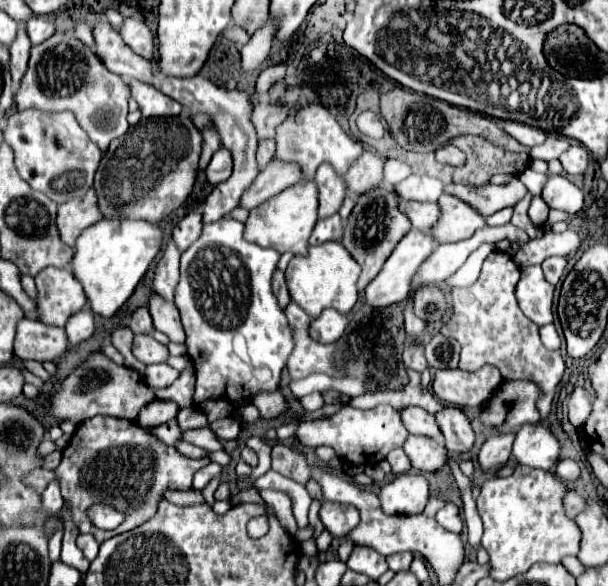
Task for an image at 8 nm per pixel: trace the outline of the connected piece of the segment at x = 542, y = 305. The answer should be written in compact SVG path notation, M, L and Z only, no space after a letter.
M541 265L521 269L517 285L517 301L521 311L537 325L553 323L553 291L555 287L545 281Z

